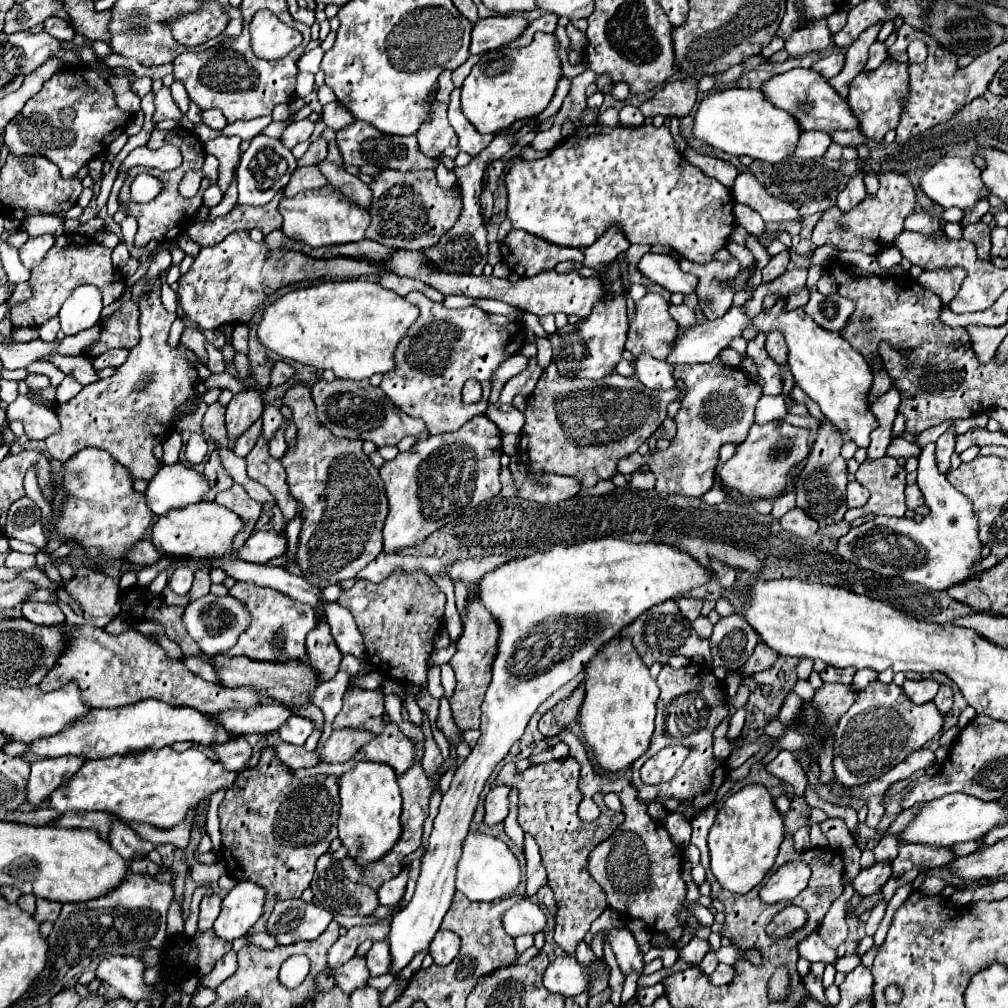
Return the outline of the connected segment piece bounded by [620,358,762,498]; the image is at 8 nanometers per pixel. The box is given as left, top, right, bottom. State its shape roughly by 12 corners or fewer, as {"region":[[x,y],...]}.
{"region":[[676,366],[678,432],[648,462],[656,492],[700,498],[739,445],[762,390],[742,370]]}

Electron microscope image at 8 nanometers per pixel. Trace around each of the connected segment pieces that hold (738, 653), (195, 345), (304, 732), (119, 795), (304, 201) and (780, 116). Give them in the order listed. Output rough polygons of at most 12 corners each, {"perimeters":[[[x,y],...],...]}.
{"perimeters":[[[744,616],[714,624],[712,666],[742,668],[758,634]],[[186,328],[180,342],[206,360],[204,334]],[[294,716],[280,728],[280,738],[302,746],[312,730],[312,720]],[[198,748],[84,760],[58,812],[166,830],[238,772]],[[330,184],[280,200],[282,232],[312,248],[358,242],[370,214]],[[760,90],[706,96],[694,136],[772,164],[794,154],[800,122]]]}

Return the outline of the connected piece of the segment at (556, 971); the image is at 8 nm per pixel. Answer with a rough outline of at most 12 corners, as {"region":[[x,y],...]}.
{"region":[[558,956],[544,972],[550,992],[574,998],[610,966],[596,958],[584,968],[576,956]]}

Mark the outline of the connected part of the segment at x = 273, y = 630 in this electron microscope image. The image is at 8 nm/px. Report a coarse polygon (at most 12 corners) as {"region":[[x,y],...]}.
{"region":[[252,582],[248,602],[252,626],[226,656],[304,660],[314,608]]}

